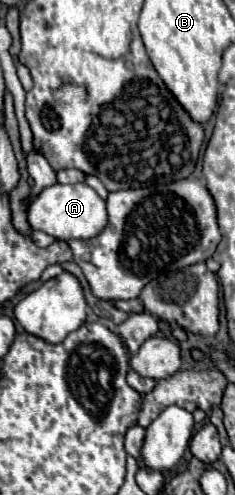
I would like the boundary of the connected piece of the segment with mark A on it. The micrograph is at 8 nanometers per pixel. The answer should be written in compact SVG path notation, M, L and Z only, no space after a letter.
M76 183L76 185L50 185L46 187L34 203L28 207L28 223L32 229L44 231L52 235L54 239L60 241L70 241L70 239L92 239L96 237L104 225L108 223L108 213L106 213L106 201L100 199L100 195L88 187L86 183Z

